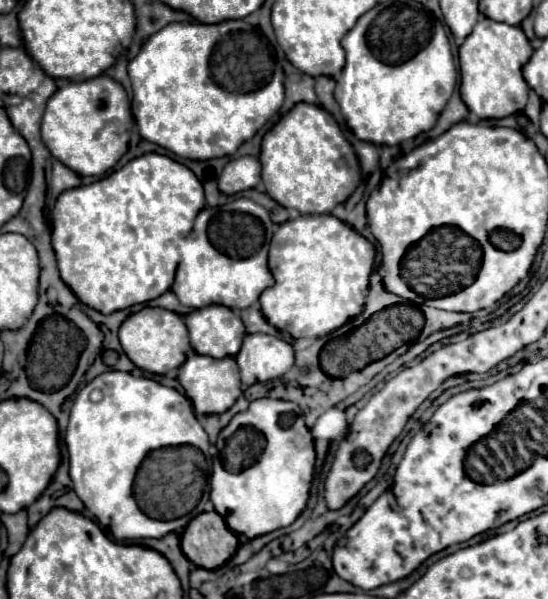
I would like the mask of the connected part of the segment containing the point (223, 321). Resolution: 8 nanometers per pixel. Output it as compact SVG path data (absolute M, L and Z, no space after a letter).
M207 306L183 316L187 330L191 330L191 346L195 352L225 358L235 356L245 336L245 326L239 316L227 306Z

